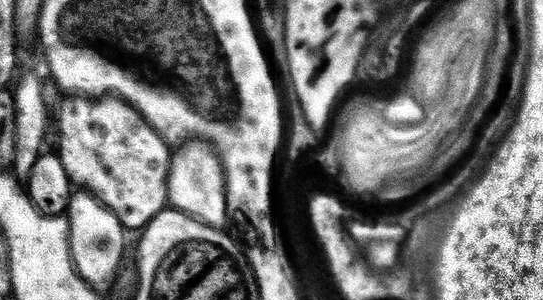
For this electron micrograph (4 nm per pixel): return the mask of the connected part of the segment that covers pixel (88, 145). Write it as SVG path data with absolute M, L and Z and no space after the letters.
M74 95L56 109L56 152L68 171L71 182L85 192L95 196L102 206L122 224L127 231L141 231L161 213L167 212L170 196L171 146L163 140L139 113L119 99L85 99Z

